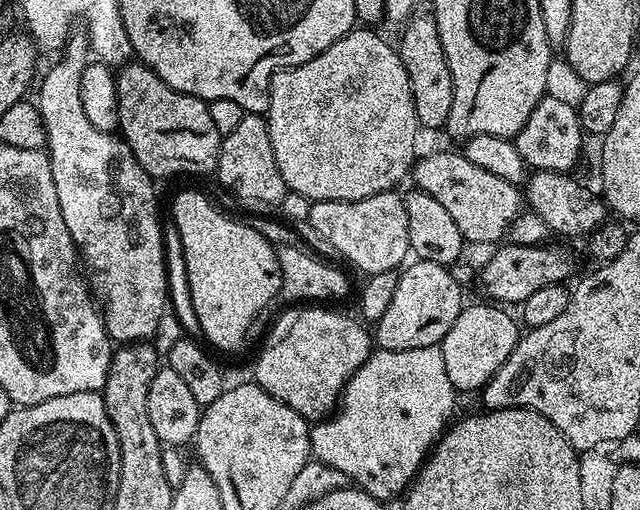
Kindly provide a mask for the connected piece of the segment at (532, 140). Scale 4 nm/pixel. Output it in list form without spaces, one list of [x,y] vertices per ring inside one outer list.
[[[544,94],[529,114],[523,128],[515,135],[515,149],[521,154],[528,169],[541,172],[572,171],[571,167],[579,160],[585,133],[579,125],[579,113],[574,103],[566,104],[559,96]]]

